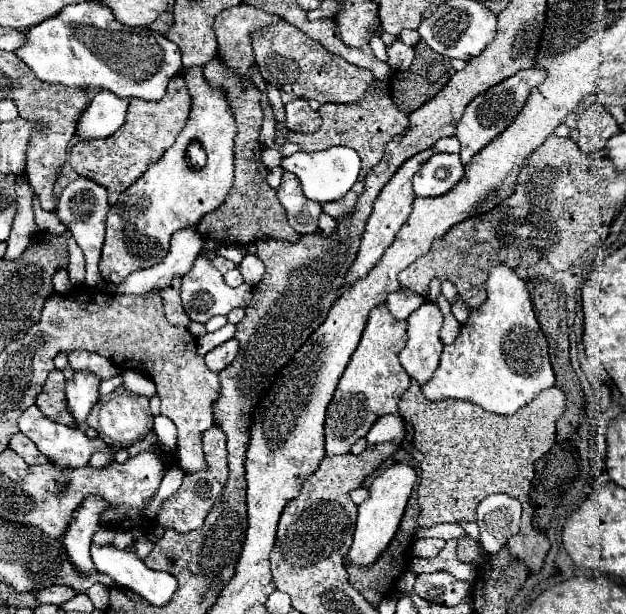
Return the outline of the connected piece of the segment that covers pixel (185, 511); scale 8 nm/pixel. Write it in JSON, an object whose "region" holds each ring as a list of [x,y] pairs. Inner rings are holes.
{"region":[[[210,427],[206,433],[202,433],[202,445],[204,445],[204,457],[206,457],[206,471],[184,475],[182,487],[164,501],[162,511],[158,515],[158,525],[166,529],[176,531],[194,531],[202,527],[202,521],[206,513],[212,509],[212,505],[218,501],[222,485],[228,479],[228,461],[226,461],[226,435],[218,427]]]}

